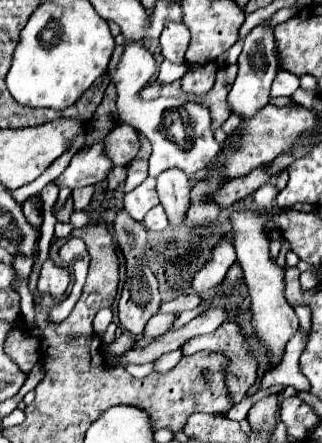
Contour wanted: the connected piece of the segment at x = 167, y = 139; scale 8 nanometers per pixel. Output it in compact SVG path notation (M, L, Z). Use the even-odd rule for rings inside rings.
M122 33L116 37L116 45L124 47L120 63L116 65L116 71L110 75L110 81L116 85L116 93L118 93L118 101L116 101L118 119L122 123L132 125L152 143L149 176L158 177L164 169L170 169L170 167L182 169L186 175L194 175L196 171L204 169L220 149L220 143L214 139L214 133L210 129L210 123L212 123L210 109L184 99L152 99L152 101L140 99L140 89L148 83L148 79L152 77L152 71L156 71L156 61L142 43L132 41ZM178 119L184 125L184 145L178 145L168 133L172 123Z

